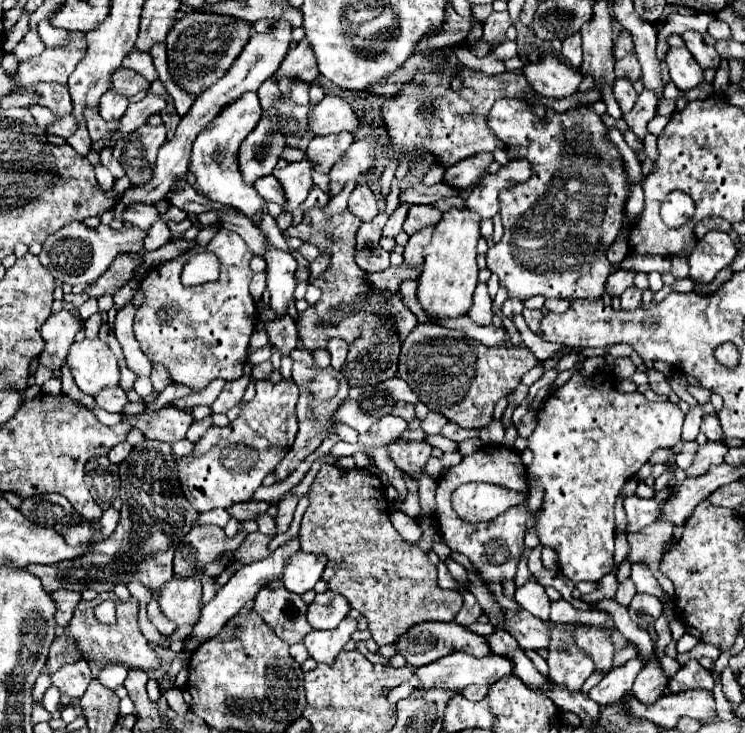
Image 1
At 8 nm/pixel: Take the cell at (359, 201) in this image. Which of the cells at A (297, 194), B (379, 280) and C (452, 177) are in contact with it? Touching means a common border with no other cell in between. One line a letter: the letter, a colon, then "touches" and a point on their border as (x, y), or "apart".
A: apart
B: apart
C: apart

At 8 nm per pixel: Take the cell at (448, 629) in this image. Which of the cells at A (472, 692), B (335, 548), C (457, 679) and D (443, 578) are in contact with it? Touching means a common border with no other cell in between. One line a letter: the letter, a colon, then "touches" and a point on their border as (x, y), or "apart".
A: apart
B: touches (422, 622)
C: touches (452, 652)
D: apart

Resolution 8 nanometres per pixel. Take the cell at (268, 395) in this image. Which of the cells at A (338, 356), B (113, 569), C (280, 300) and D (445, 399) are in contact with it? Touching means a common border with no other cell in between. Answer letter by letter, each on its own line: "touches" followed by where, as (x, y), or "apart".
A: apart
B: touches (182, 489)
C: apart
D: apart

